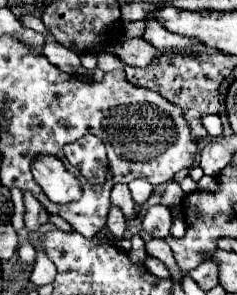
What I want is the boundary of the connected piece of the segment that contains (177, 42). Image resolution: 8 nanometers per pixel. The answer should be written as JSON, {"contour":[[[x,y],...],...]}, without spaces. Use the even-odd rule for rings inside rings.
{"contour":[[[148,18],[146,22],[146,30],[144,30],[144,40],[148,40],[152,46],[156,46],[156,50],[160,54],[166,54],[170,50],[190,50],[198,44],[202,44],[200,40],[194,40],[194,38],[182,38],[178,34],[170,34],[166,32],[166,28],[162,28],[162,24],[158,24],[158,20],[154,18]]]}

